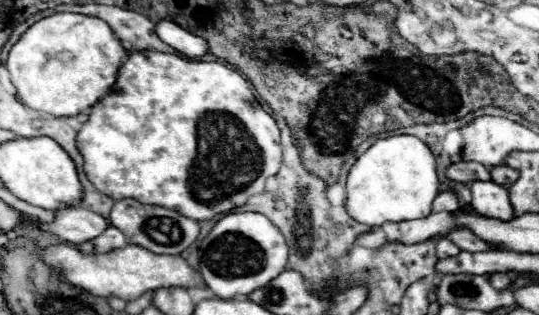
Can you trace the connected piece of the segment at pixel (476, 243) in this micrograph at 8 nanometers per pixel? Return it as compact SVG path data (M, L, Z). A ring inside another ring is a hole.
M457 227L457 229L451 229L445 237L449 237L459 249L463 251L487 251L487 243L483 243L481 239L477 239L477 235L467 229L467 227Z

